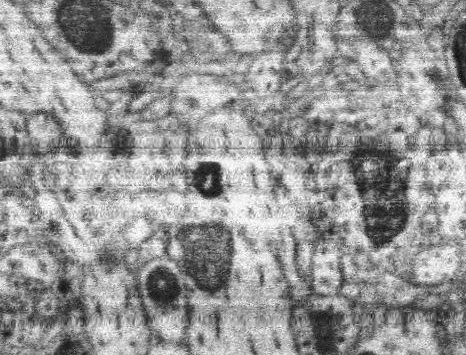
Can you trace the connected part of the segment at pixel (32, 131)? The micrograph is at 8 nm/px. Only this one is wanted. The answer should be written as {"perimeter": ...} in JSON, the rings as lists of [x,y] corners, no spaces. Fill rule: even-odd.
{"perimeter":[[[32,112],[25,116],[28,142],[38,145],[45,153],[53,154],[64,136],[58,121],[40,112]]]}

